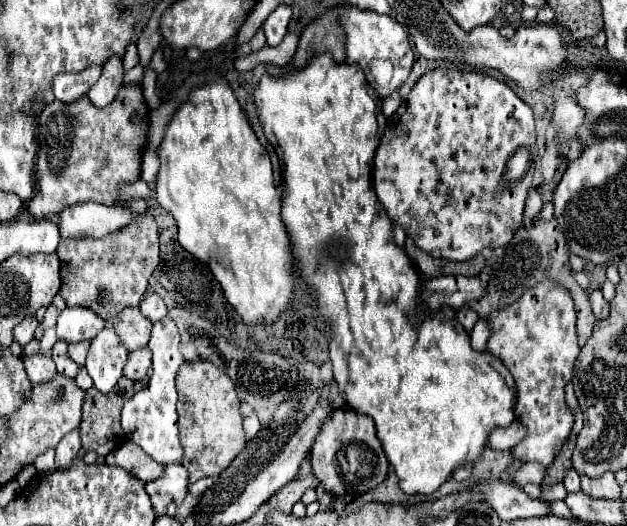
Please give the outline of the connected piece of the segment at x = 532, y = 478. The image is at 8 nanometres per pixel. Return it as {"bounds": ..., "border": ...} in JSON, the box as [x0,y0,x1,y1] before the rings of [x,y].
{"bounds":[513,464,545,486],"border":[[[523,464],[515,474],[513,474],[513,484],[515,486],[525,486],[525,484],[529,484],[529,482],[533,482],[533,484],[539,484],[541,480],[543,480],[543,476],[545,476],[545,470],[543,470],[543,466],[539,466],[539,464]]]}

